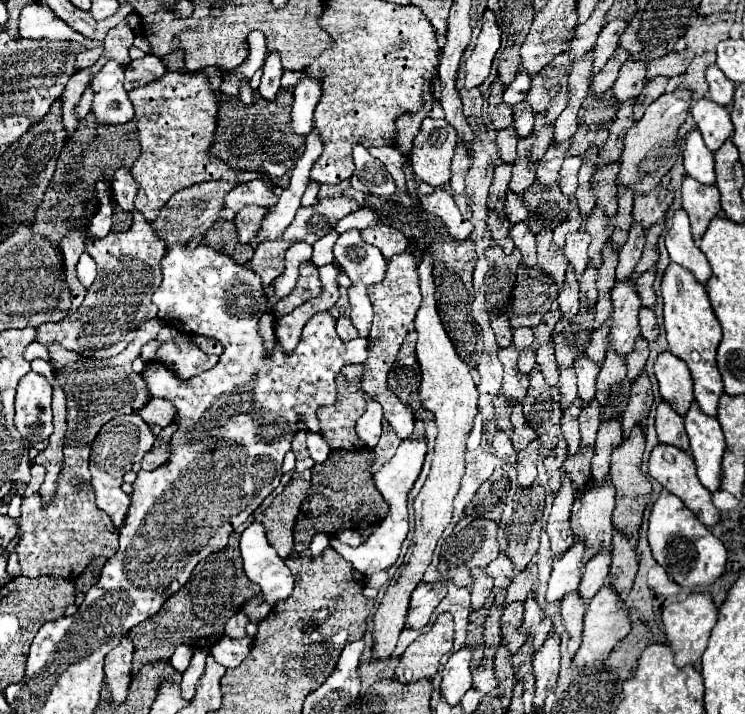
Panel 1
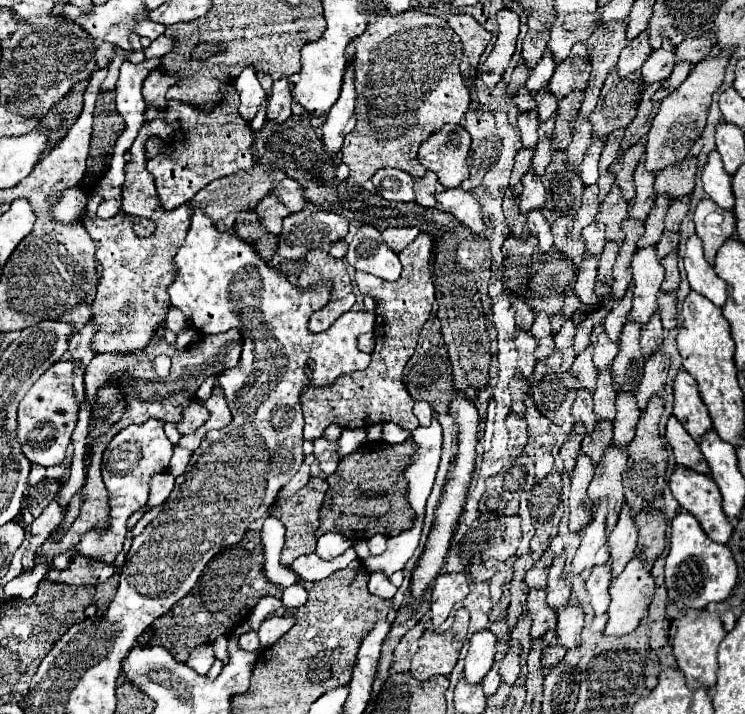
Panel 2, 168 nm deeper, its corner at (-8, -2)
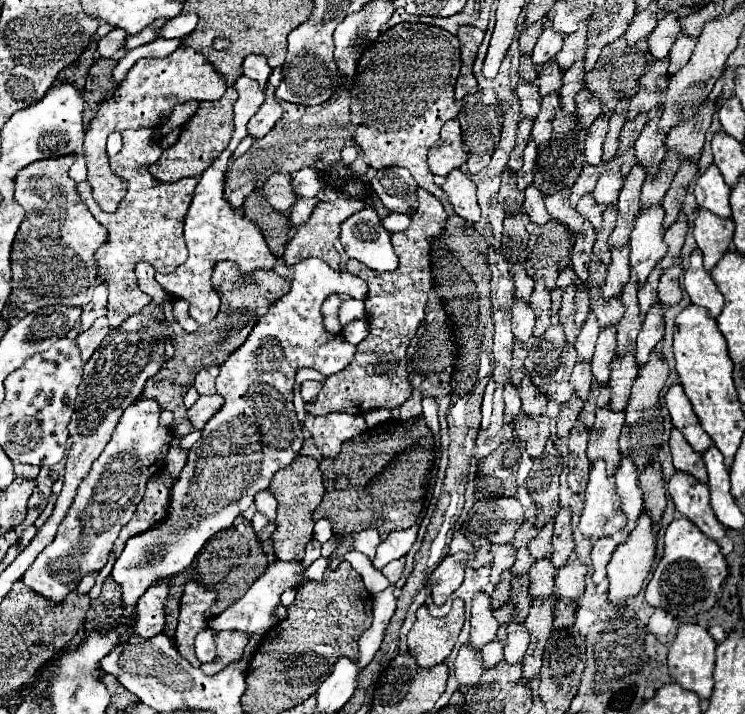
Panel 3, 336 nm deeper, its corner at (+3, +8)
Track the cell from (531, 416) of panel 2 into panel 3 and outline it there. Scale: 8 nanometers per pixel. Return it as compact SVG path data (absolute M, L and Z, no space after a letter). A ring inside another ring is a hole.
M525 376L521 380L519 396L521 396L521 402L523 402L523 412L529 414L529 416L537 416L537 412L545 412L545 406L549 404L549 400L537 388L533 388L529 376Z

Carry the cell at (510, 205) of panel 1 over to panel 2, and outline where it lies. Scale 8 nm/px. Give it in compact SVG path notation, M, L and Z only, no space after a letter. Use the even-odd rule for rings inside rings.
M528 172L524 176L522 184L524 184L524 190L522 190L522 196L520 196L520 210L530 212L534 208L542 208L546 192L544 192L544 186L540 182L540 176Z

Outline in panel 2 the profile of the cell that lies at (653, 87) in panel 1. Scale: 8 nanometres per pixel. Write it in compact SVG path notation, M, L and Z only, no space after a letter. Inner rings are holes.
M688 60L676 62L676 66L674 66L674 70L672 70L672 74L670 74L670 78L662 82L662 88L664 88L664 90L674 90L674 88L678 88L678 86L688 78L690 68L692 68L692 64L690 64Z

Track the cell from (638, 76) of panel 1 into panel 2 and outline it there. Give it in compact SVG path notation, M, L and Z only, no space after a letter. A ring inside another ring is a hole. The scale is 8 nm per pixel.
M664 40L662 46L658 50L654 50L644 66L642 66L642 82L644 84L654 84L654 82L662 82L672 74L672 68L676 64L676 56L674 56L674 44Z

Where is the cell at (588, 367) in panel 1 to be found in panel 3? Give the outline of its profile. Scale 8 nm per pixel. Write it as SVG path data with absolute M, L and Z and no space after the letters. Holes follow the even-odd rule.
M591 288L591 312L597 316L601 328L607 328L609 324L617 324L623 316L623 304L619 298L605 302L599 288Z

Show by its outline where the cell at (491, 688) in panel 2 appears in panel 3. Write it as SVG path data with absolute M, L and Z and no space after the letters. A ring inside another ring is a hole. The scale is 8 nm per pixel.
M497 640L489 642L489 644L481 650L481 656L483 656L483 666L485 666L485 668L497 666L497 664L503 660L503 644L497 642Z

